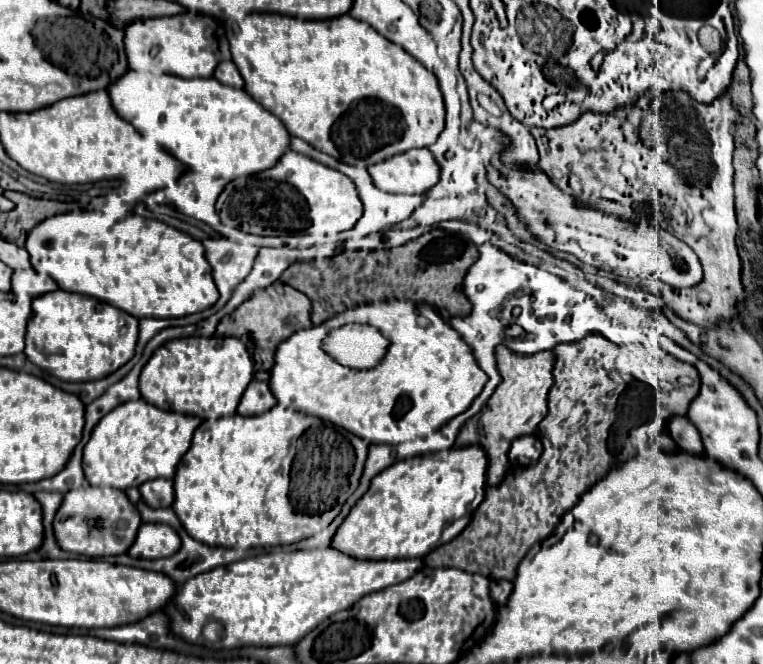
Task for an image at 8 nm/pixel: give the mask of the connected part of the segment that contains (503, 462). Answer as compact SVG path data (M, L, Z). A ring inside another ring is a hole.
M500 344L496 348L496 358L498 358L498 370L502 374L502 382L496 388L496 392L490 396L486 410L482 410L478 416L470 418L456 438L456 446L482 444L486 448L488 458L490 458L488 480L492 486L498 486L504 480L504 474L508 470L508 456L506 454L508 454L512 440L520 438L520 436L536 434L538 424L548 414L546 398L548 398L548 390L554 384L554 378L552 378L554 352L552 350L524 356L524 354L516 354L516 352L508 350L504 344ZM480 426L484 430L484 436L478 430Z

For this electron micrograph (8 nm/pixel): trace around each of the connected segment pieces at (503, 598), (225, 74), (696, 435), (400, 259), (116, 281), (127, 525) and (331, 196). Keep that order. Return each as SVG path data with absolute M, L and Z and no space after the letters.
M492 580L490 584L490 596L498 604L505 605L513 589L513 583L506 580Z
M220 62L218 68L214 70L214 78L226 86L232 86L232 88L244 88L244 80L236 68L234 62Z
M684 416L684 418L672 418L672 422L668 422L668 430L670 436L676 440L676 444L686 450L686 452L694 452L694 454L702 454L704 446L700 440L700 432L698 428Z
M432 228L430 232L422 234L420 238L414 238L410 242L406 242L404 246L392 248L392 250L358 250L358 252L342 252L338 256L332 258L320 258L320 260L312 260L312 262L296 262L292 266L288 266L288 270L284 270L284 274L280 276L280 280L284 284L290 284L292 288L304 292L310 300L312 300L312 324L322 324L324 320L372 302L376 298L408 298L414 302L426 302L436 306L438 310L448 310L444 312L446 316L464 316L472 310L472 304L468 302L468 298L462 294L462 286L456 286L456 282L448 282L448 278L460 278L460 282L464 280L468 268L478 260L478 246L458 234L452 232L444 232L442 228Z
M58 214L58 216L52 216L52 218L46 218L44 222L40 222L26 238L26 250L30 254L30 262L34 268L44 268L44 272L48 272L56 284L66 290L66 292L78 292L78 294L86 294L86 296L94 296L94 298L100 298L100 300L106 300L108 304L132 314L134 318L178 318L178 316L188 316L188 314L194 314L194 312L202 312L210 306L216 304L218 300L218 290L216 290L216 284L214 284L214 278L212 278L212 266L208 264L208 260L204 258L204 246L194 240L192 236L164 224L159 220L146 220L142 216L136 216L136 214L128 214L124 218L118 218L118 220L112 220L110 214Z
M90 486L70 490L66 494L54 520L54 532L62 550L84 554L90 558L104 558L124 554L132 546L140 524L140 512L122 490Z
M290 150L274 168L228 182L216 202L216 210L224 224L248 234L290 236L306 232L324 236L350 230L362 216L362 202L346 174Z

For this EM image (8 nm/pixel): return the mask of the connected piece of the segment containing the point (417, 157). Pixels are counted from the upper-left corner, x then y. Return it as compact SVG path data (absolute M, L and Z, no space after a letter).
M412 148L368 168L380 190L390 194L426 194L440 180L440 166L428 148Z

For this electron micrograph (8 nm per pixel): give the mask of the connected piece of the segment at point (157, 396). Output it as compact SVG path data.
M188 336L188 338L178 338L162 344L148 364L142 368L140 374L140 392L142 398L148 400L150 404L162 408L162 410L176 410L184 414L196 414L202 418L208 418L212 412L216 416L230 416L236 412L236 406L246 390L246 386L254 378L254 362L244 346L234 336L210 336L210 338L200 338L200 336Z

